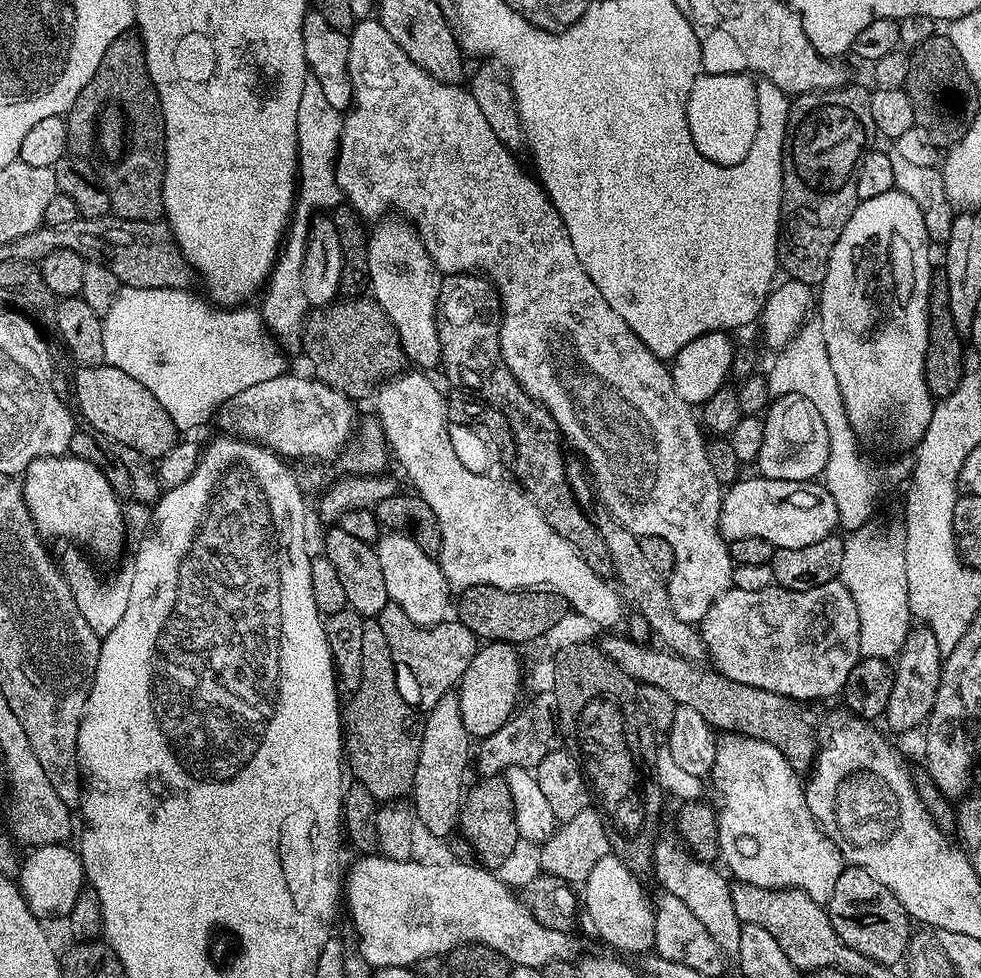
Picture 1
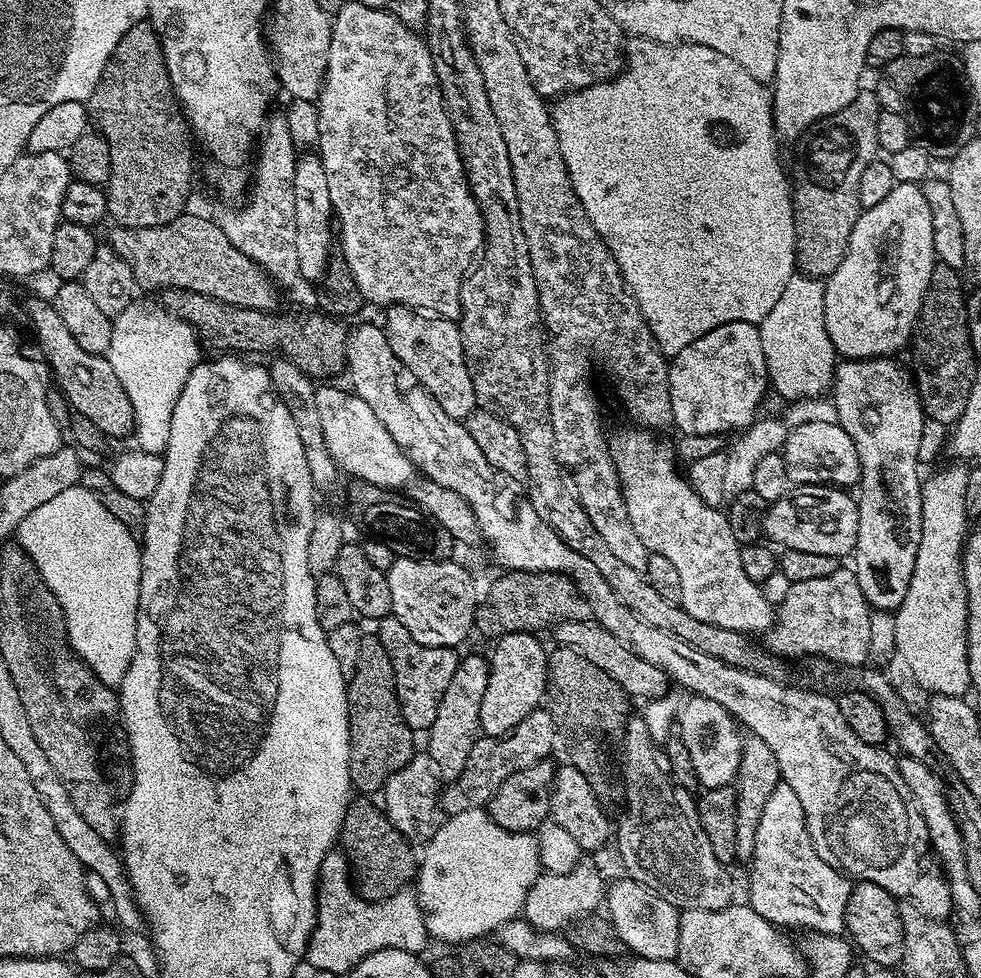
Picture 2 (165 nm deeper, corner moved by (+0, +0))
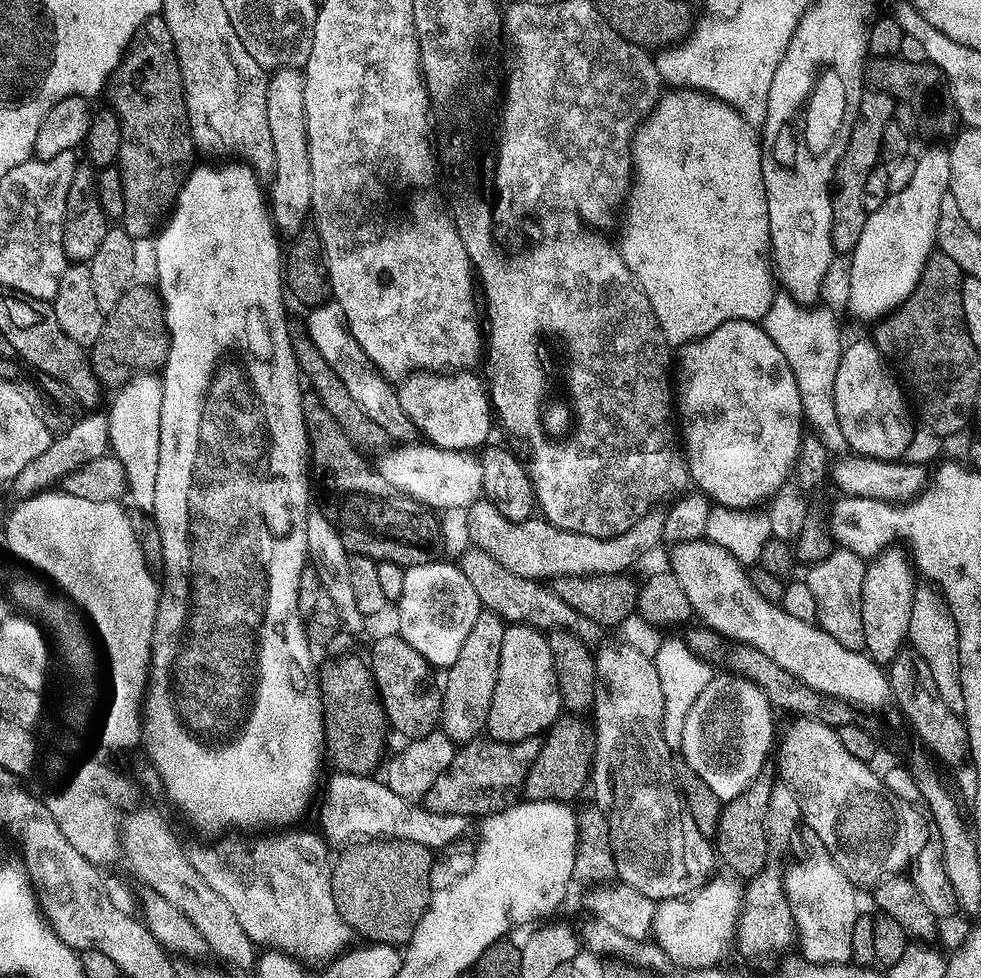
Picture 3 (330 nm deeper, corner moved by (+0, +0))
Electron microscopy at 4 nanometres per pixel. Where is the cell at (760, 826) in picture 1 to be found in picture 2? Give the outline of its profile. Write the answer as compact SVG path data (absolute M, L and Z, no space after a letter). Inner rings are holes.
M786 783L779 784L766 798L766 806L762 810L762 818L758 822L758 830L754 834L754 850L750 861L752 869L748 872L747 903L762 918L777 926L789 924L792 928L821 932L831 936L839 936L845 931L844 915L846 902L852 893L849 877L838 871L834 866L822 862L812 845L812 839L806 826L806 818L802 810L802 802L798 802L798 794L794 794L792 787Z

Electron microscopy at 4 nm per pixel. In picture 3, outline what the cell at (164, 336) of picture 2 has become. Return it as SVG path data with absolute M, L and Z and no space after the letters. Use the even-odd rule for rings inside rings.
M151 371L133 374L118 388L112 400L112 409L106 412L109 424L111 455L122 462L126 470L127 499L136 503L139 511L151 513L154 506L154 478L158 478L158 450L160 449L160 411L164 385L159 375Z

